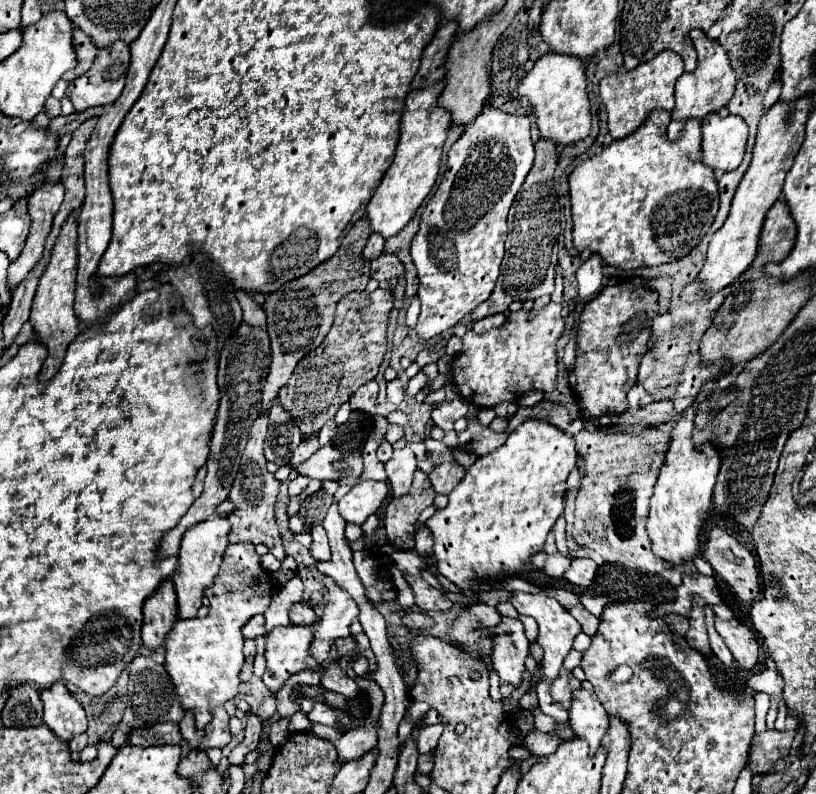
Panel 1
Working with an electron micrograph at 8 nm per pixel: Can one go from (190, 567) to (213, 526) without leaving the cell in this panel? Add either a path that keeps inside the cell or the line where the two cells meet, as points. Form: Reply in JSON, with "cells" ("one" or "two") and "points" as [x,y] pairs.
{"cells":"one","points":[[200,550]]}

